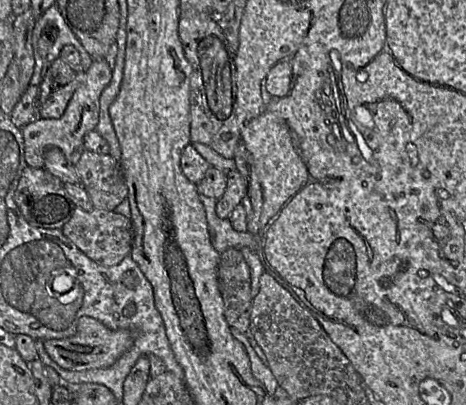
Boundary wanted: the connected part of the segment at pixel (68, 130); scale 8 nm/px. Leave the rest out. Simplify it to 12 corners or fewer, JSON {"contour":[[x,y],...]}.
{"contour":[[95,59],[58,118],[21,128],[24,160],[44,168],[58,147],[76,164],[99,120],[113,68]]}

